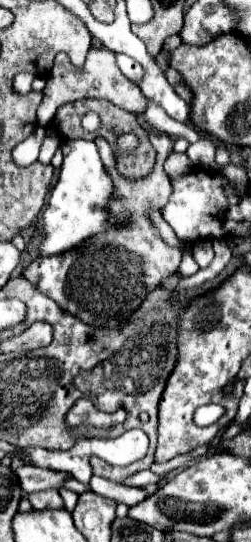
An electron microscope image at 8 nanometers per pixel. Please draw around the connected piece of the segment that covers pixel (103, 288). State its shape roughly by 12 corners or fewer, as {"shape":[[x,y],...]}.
{"shape":[[174,143],[158,157],[114,181],[110,229],[22,273],[62,311],[120,329],[178,271],[181,250],[150,219],[170,199],[162,165]]}

